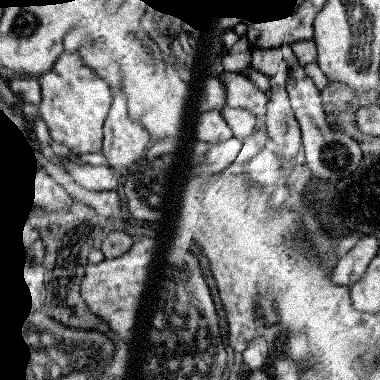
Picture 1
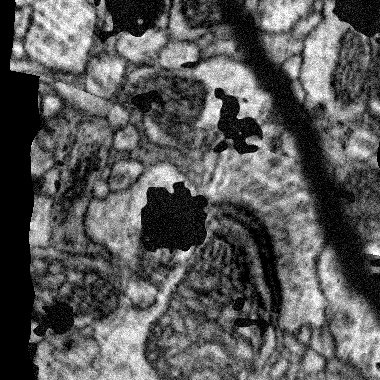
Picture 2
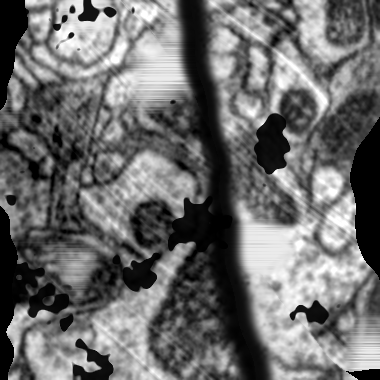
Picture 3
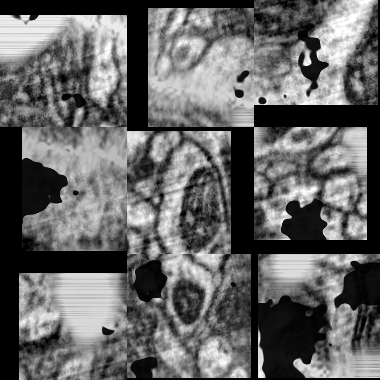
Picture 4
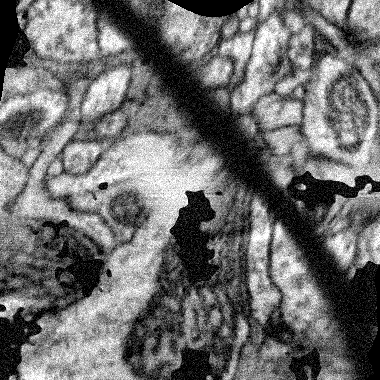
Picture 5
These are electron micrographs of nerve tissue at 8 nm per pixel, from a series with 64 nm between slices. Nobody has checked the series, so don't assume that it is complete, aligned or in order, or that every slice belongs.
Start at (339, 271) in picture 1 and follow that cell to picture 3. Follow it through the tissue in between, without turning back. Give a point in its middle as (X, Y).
(329, 182)

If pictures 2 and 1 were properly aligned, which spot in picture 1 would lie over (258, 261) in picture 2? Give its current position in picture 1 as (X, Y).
(209, 280)

